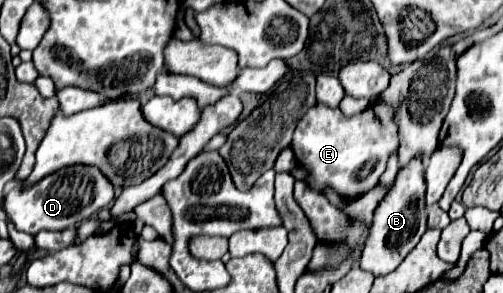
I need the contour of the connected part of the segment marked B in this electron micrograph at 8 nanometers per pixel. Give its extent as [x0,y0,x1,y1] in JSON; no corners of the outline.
[360,157,428,277]

